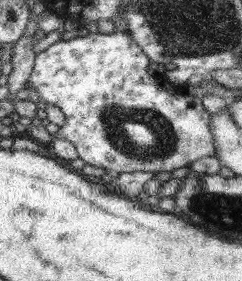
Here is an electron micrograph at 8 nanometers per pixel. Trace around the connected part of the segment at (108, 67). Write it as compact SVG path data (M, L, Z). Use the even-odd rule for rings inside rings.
M120 16L112 18L112 23L116 26L116 32L113 34L89 34L88 36L72 38L72 40L61 40L52 44L50 48L46 48L44 52L35 56L35 64L32 70L32 75L29 80L32 83L32 87L36 89L36 93L40 95L41 100L47 102L47 104L53 104L57 106L65 114L65 124L60 126L60 130L56 134L52 135L52 141L54 140L68 140L74 148L76 148L79 158L84 160L85 164L90 166L97 166L103 168L105 171L114 170L119 174L127 172L170 172L176 168L184 168L189 166L190 163L196 160L216 157L216 146L214 146L214 136L212 136L211 120L204 105L199 97L192 96L190 94L180 94L180 92L174 91L174 86L167 85L164 82L163 77L150 76L148 73L148 66L151 64L148 60L148 56L140 50L140 46L132 40L132 36L128 34L126 26L124 26L124 20Z

